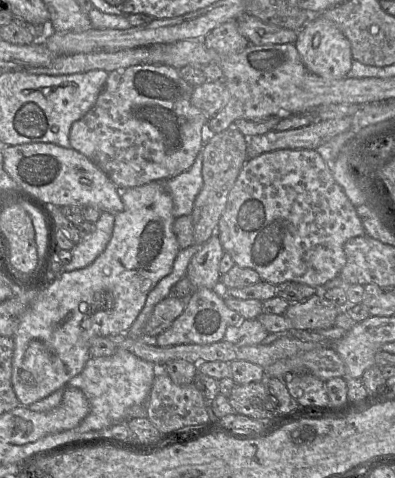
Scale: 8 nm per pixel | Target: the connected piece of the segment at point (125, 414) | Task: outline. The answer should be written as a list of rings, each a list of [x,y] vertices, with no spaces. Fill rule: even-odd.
[[[121,348],[112,356],[91,357],[82,372],[68,383],[82,390],[90,405],[89,414],[73,429],[79,433],[108,430],[115,424],[147,417],[147,399],[159,370],[156,364]]]

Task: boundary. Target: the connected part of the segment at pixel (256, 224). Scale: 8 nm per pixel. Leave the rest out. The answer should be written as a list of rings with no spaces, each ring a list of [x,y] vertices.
[[[281,149],[248,159],[229,192],[226,207],[219,220],[216,234],[221,241],[224,251],[231,255],[238,266],[254,269],[262,280],[274,285],[287,281],[299,282],[314,288],[321,288],[321,290],[322,286],[339,275],[346,264],[345,243],[353,237],[366,235],[356,207],[347,198],[343,188],[335,181],[321,155],[316,150],[309,149]]]

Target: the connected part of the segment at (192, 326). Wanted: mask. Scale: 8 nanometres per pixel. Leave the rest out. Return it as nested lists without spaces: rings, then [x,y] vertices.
[[[197,288],[186,300],[183,313],[178,316],[172,325],[151,339],[158,346],[174,346],[180,344],[212,344],[223,340],[229,326],[239,324],[244,318],[230,309],[217,290]]]

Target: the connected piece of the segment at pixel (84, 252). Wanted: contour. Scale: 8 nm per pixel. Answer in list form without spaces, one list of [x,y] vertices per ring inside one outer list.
[[[101,213],[94,224],[94,230],[81,240],[71,250],[72,259],[62,266],[62,272],[73,271],[90,265],[107,247],[113,233],[115,214]]]

